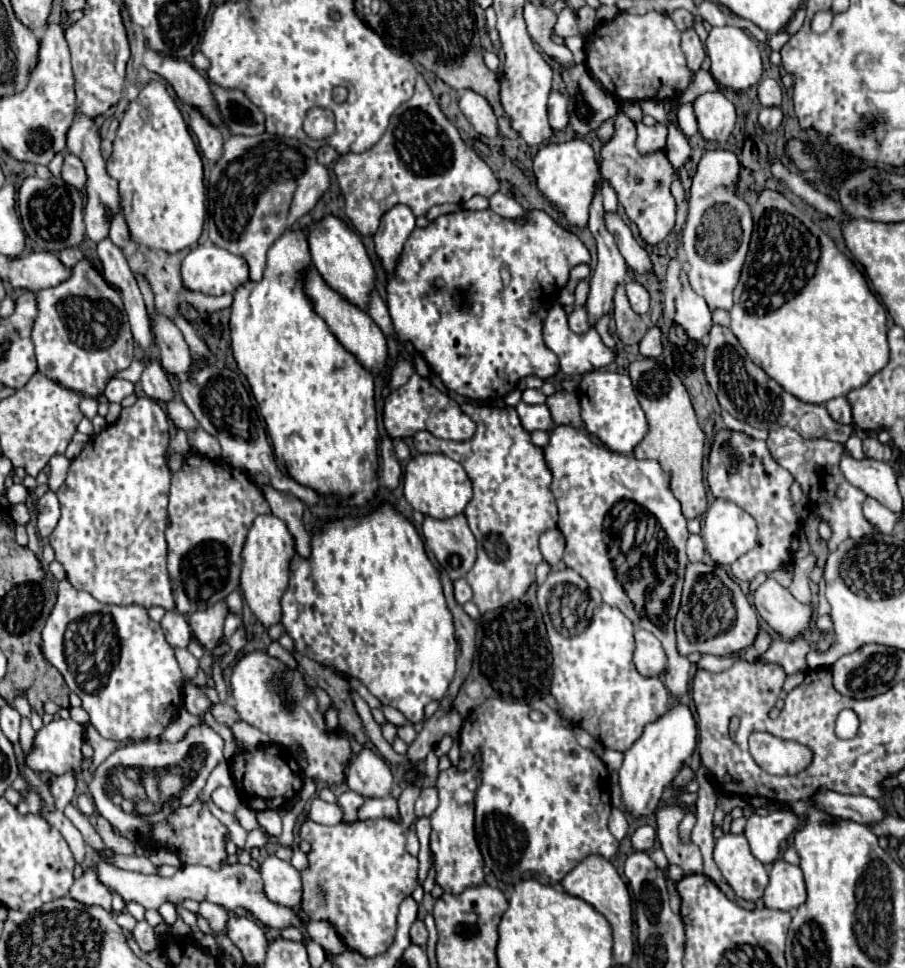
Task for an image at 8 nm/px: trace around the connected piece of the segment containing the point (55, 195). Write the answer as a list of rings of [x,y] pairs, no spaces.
[[[28,177],[18,191],[18,211],[28,237],[32,237],[42,249],[60,253],[62,249],[82,245],[84,221],[82,221],[82,197],[78,189],[64,185],[62,179]]]

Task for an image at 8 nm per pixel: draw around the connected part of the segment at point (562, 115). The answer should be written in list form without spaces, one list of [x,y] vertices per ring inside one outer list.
[[[552,91],[548,99],[548,121],[554,131],[564,131],[568,127],[568,105],[566,99]]]

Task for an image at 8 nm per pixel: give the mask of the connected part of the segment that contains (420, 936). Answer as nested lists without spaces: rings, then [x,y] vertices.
[[[414,921],[412,929],[410,929],[410,939],[412,939],[414,945],[420,945],[420,947],[426,945],[426,941],[428,941],[428,931],[426,931],[424,921]]]

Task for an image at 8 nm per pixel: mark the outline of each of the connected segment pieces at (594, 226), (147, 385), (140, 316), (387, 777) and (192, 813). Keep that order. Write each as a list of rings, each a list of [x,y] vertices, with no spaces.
[[[600,189],[592,201],[592,209],[590,209],[590,221],[588,221],[588,227],[590,227],[590,233],[594,235],[596,239],[596,245],[598,245],[598,265],[594,269],[594,273],[590,275],[588,279],[588,285],[590,285],[590,291],[588,291],[588,299],[586,299],[586,309],[588,309],[588,319],[590,323],[594,325],[596,319],[600,319],[604,313],[610,313],[614,309],[614,291],[618,285],[626,283],[628,275],[626,275],[626,263],[624,263],[624,257],[620,257],[620,251],[616,249],[616,243],[612,241],[612,235],[604,229],[604,221],[600,221],[600,213],[604,213],[604,207],[602,207],[602,195],[600,195]]]
[[[150,357],[148,365],[144,367],[140,383],[142,383],[144,393],[146,393],[148,397],[156,399],[156,401],[164,401],[164,403],[168,403],[168,401],[174,397],[168,377],[166,377],[162,365],[160,365],[154,357]]]
[[[108,237],[98,241],[96,253],[98,253],[98,259],[102,263],[102,277],[106,279],[108,285],[112,285],[122,295],[124,309],[126,309],[130,325],[132,325],[132,335],[140,343],[140,347],[146,351],[144,361],[148,361],[148,357],[150,357],[148,351],[152,345],[152,333],[150,333],[148,315],[144,309],[142,293],[140,293],[138,283],[134,279],[134,273],[130,271],[128,261],[122,255],[122,249],[116,247]]]
[[[362,749],[352,757],[352,775],[346,775],[346,785],[362,797],[388,797],[392,791],[392,771],[388,763],[372,753]]]
[[[196,801],[190,807],[176,809],[172,817],[160,825],[152,825],[150,833],[144,837],[144,843],[150,847],[156,847],[158,843],[166,845],[172,853],[178,855],[182,865],[206,865],[212,869],[222,867],[222,859],[226,859],[226,839],[228,839],[228,829],[200,803]]]

